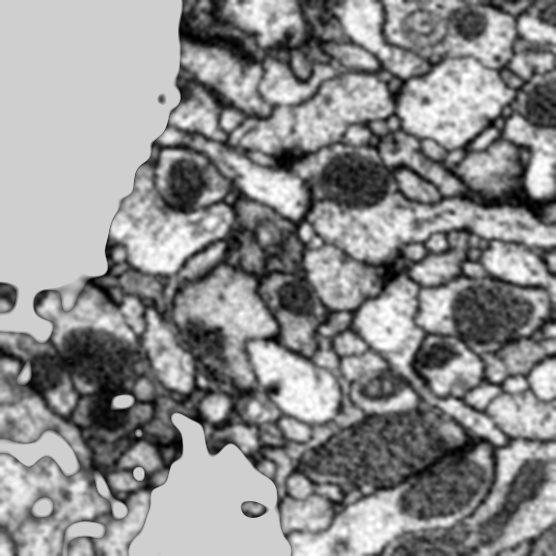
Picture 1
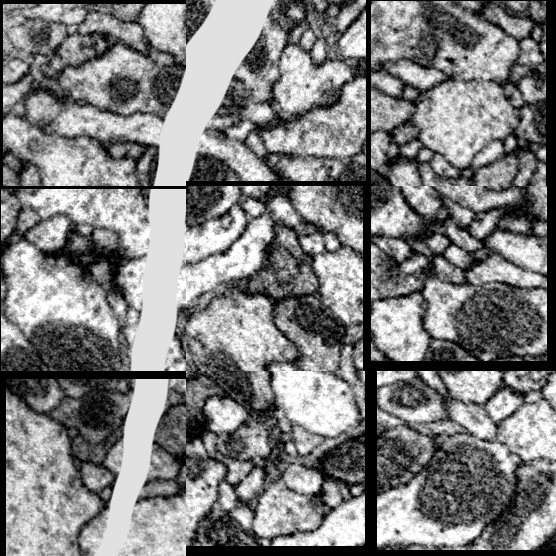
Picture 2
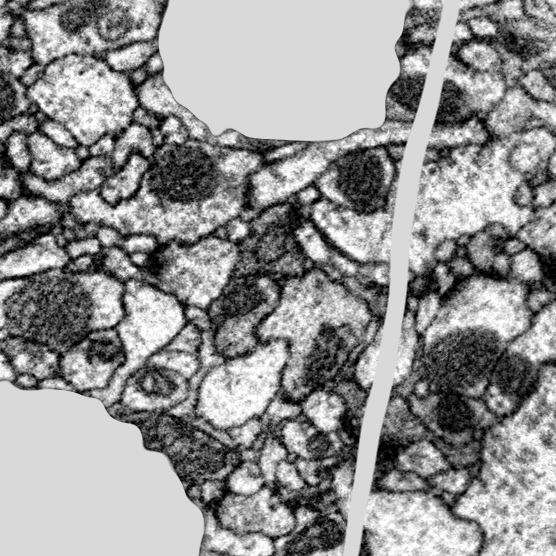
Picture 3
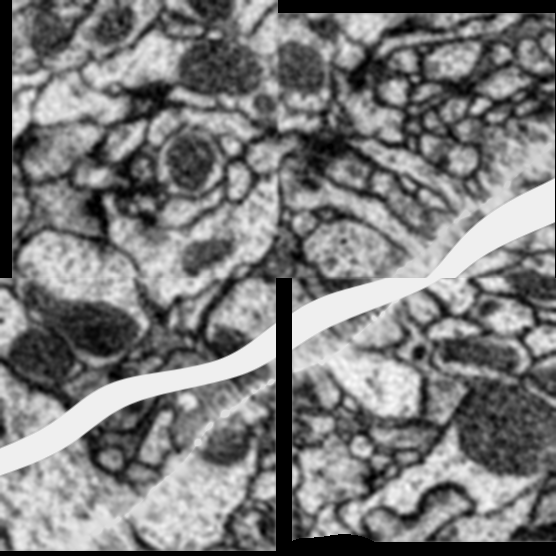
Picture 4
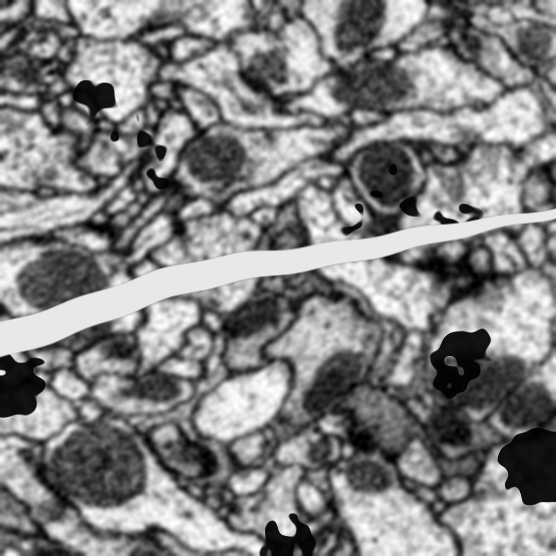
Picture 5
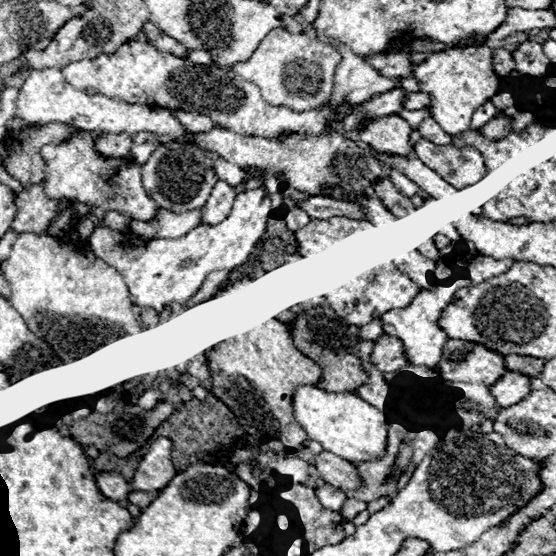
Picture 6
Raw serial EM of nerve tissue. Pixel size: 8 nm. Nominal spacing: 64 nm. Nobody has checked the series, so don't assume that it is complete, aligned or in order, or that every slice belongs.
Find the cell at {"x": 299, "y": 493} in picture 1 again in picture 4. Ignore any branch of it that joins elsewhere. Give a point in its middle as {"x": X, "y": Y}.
{"x": 361, "y": 446}

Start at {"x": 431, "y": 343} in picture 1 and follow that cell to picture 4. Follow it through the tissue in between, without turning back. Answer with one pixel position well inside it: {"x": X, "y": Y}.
{"x": 506, "y": 316}

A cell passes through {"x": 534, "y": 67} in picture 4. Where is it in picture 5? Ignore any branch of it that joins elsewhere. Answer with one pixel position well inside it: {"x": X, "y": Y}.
{"x": 42, "y": 44}

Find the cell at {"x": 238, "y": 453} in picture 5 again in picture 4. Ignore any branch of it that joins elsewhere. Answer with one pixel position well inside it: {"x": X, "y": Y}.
{"x": 397, "y": 439}

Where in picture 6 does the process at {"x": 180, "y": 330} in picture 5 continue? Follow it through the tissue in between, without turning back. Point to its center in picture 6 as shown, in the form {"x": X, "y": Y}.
{"x": 418, "y": 324}

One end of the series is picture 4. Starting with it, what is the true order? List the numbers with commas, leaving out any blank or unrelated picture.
4, 6, 5, 2, 3, 1

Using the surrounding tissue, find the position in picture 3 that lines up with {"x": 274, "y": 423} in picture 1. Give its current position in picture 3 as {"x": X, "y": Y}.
{"x": 273, "y": 421}

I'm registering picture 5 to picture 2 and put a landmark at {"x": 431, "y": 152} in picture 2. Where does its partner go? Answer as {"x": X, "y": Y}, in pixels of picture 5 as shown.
{"x": 146, "y": 111}

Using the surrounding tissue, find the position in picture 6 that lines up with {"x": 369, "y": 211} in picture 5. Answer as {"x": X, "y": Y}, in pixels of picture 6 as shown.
{"x": 196, "y": 213}

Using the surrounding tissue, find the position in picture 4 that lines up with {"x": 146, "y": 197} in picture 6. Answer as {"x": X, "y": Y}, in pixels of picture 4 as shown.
{"x": 161, "y": 186}

